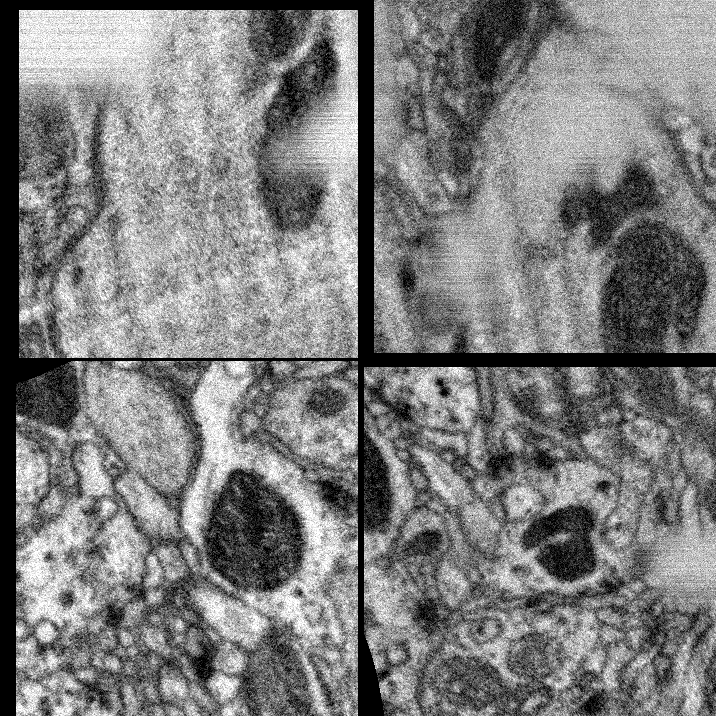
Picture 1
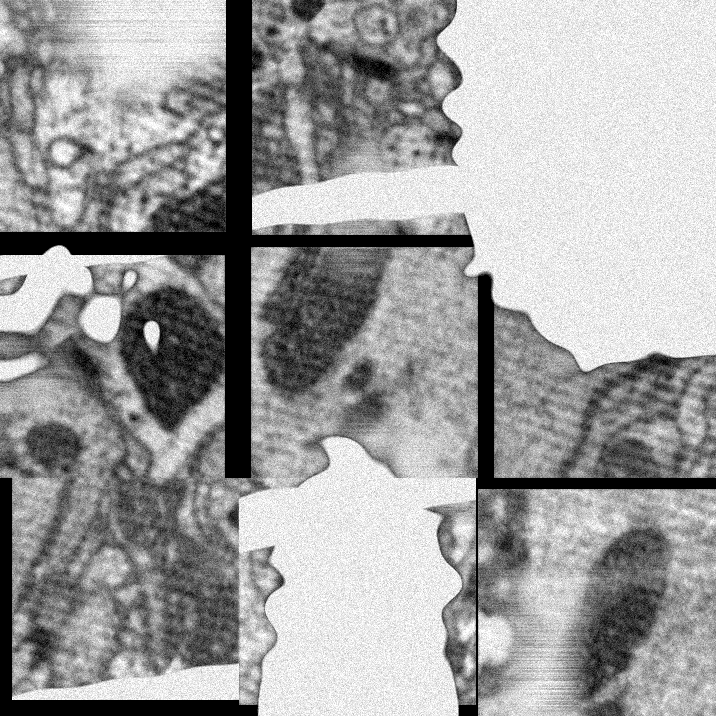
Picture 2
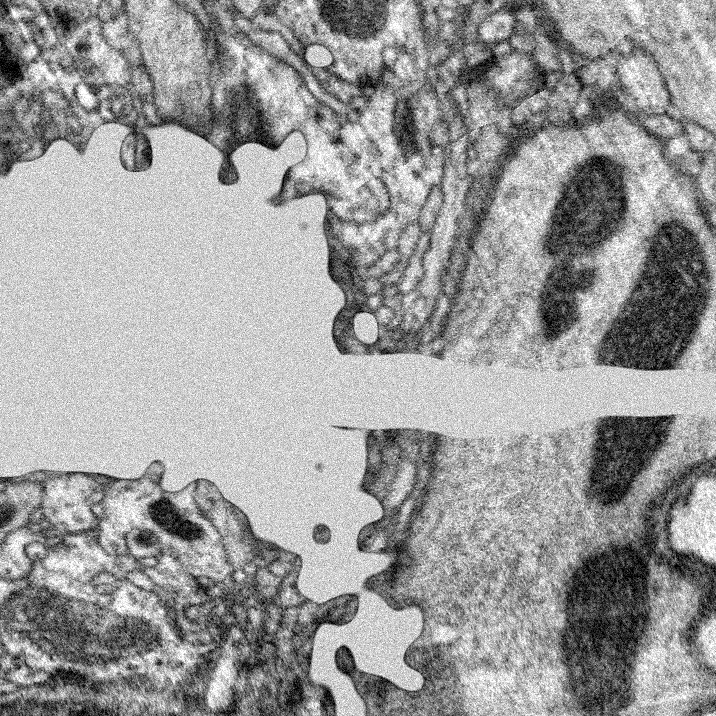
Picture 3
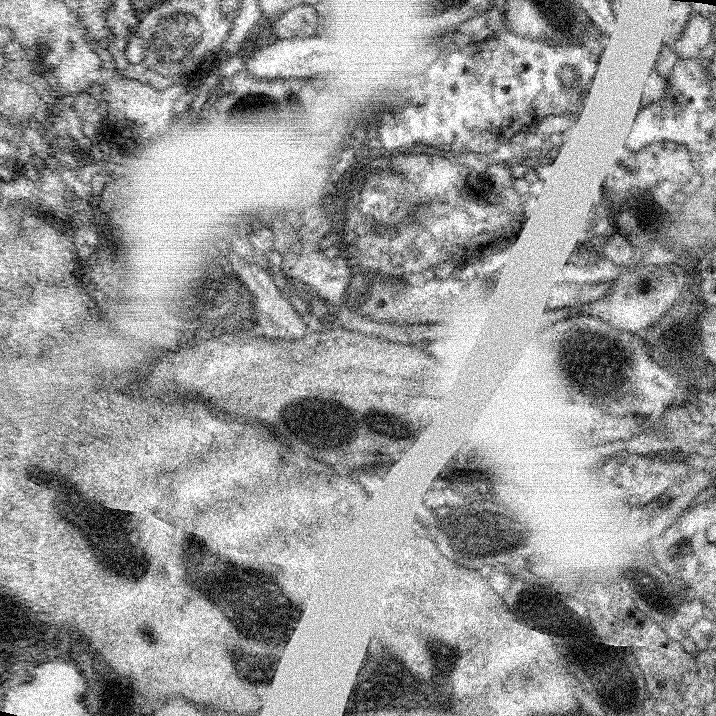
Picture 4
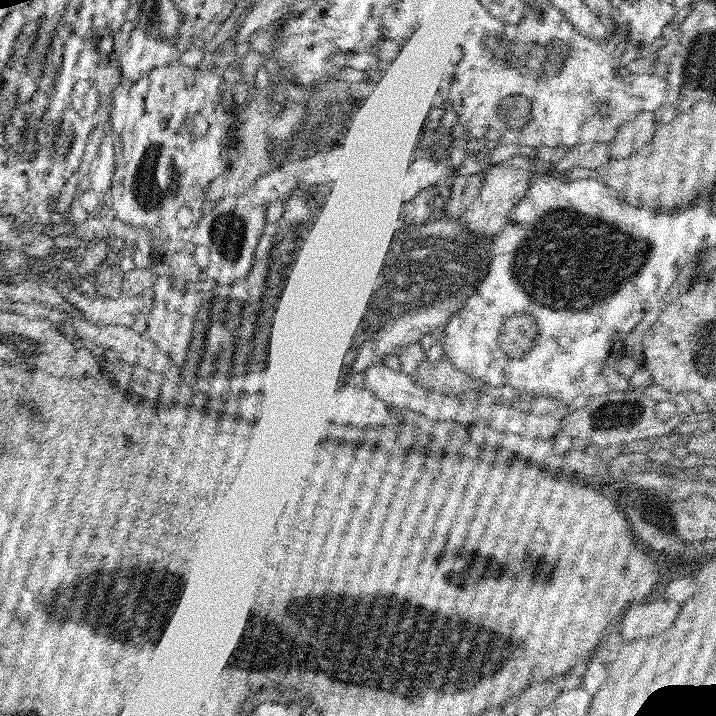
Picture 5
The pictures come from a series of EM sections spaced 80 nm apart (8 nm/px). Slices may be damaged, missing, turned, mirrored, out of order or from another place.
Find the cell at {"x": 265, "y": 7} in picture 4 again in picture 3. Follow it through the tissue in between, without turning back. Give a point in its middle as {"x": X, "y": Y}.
{"x": 66, "y": 505}

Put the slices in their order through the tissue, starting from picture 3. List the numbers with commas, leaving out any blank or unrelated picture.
3, 5, 2, 1, 4

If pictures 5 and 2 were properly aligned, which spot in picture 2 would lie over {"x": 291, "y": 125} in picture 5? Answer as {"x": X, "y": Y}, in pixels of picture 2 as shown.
{"x": 349, "y": 121}

